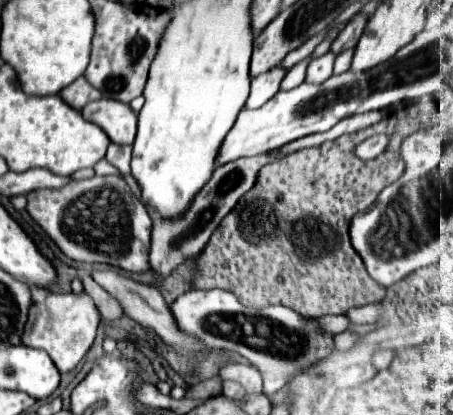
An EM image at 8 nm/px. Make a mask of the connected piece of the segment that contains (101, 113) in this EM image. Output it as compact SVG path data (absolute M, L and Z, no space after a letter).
M100 98L82 108L82 116L98 124L114 144L132 144L136 136L134 110L118 100Z

